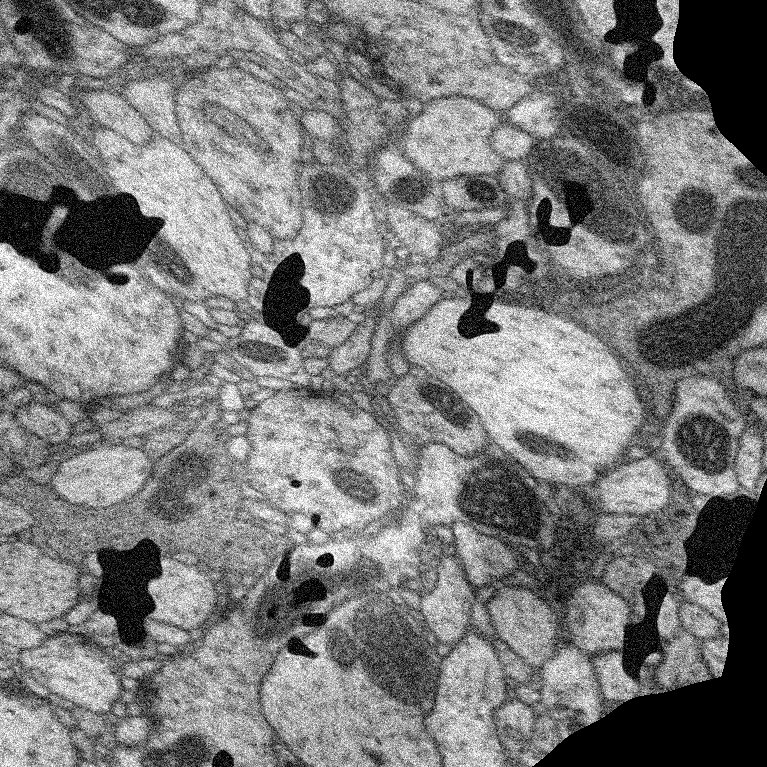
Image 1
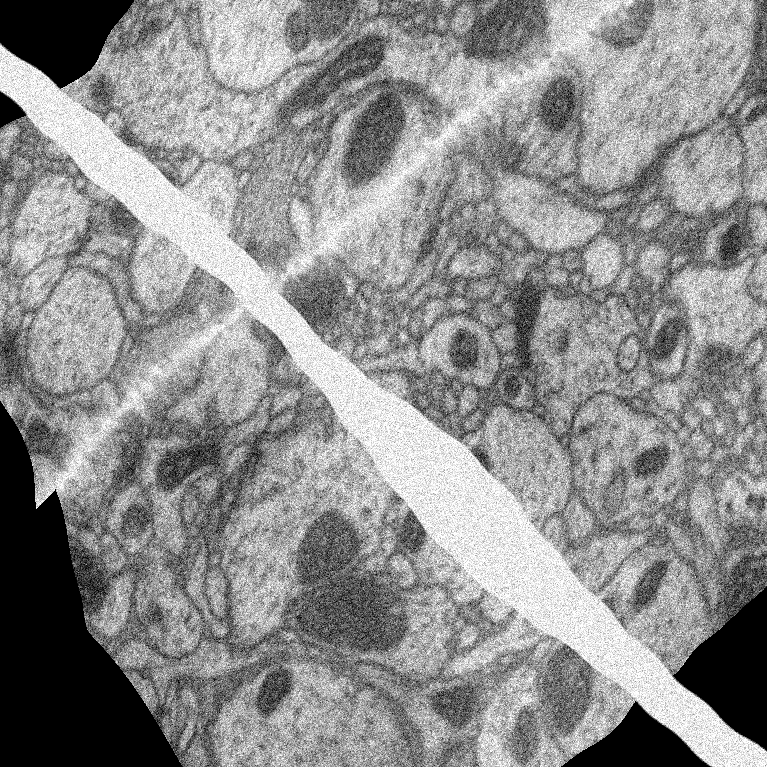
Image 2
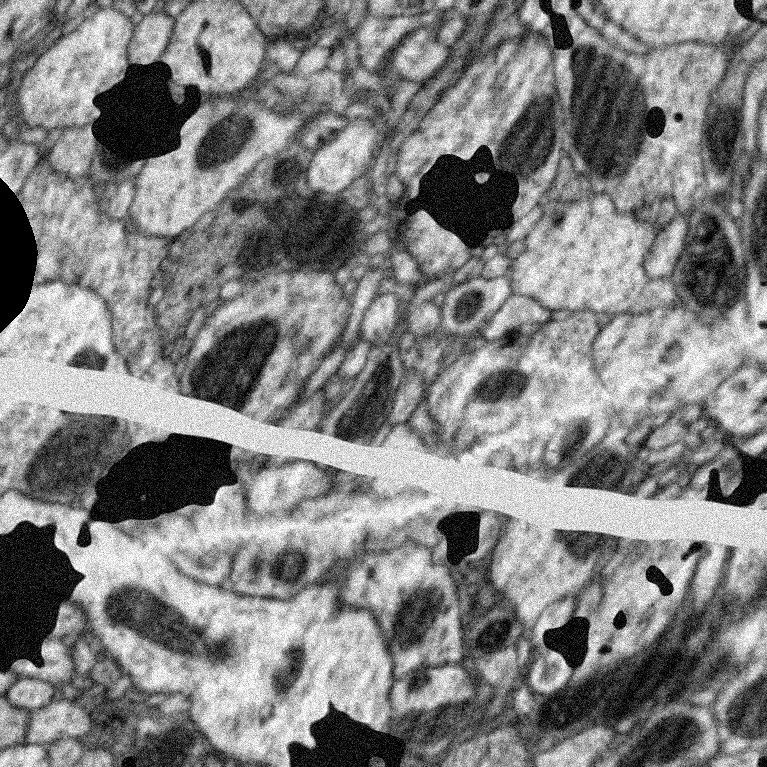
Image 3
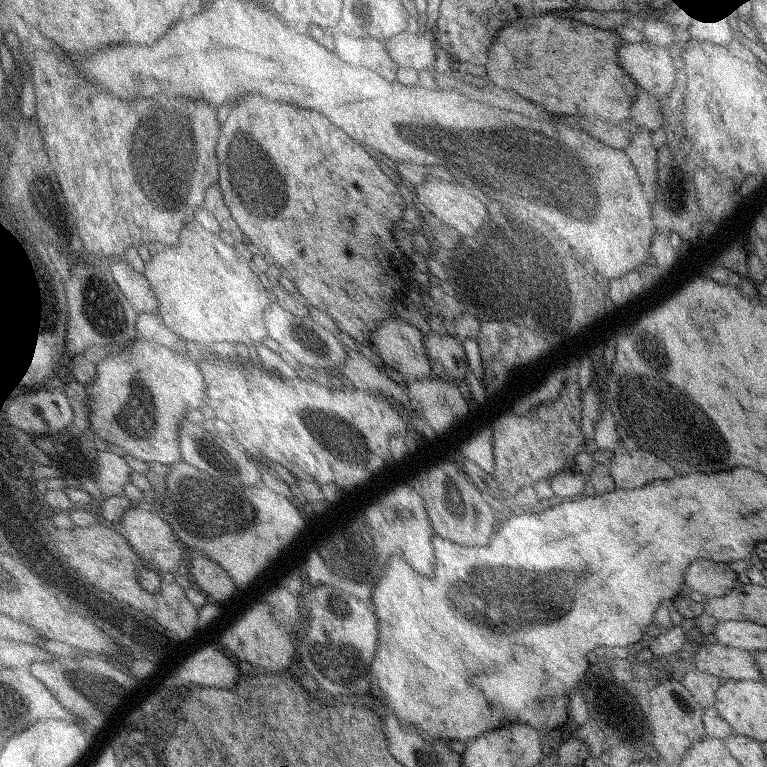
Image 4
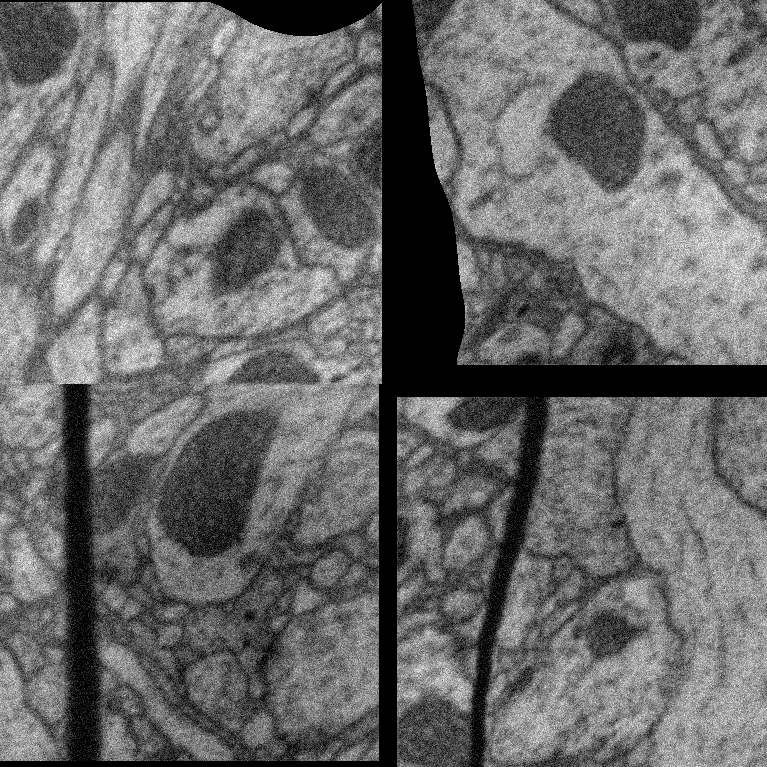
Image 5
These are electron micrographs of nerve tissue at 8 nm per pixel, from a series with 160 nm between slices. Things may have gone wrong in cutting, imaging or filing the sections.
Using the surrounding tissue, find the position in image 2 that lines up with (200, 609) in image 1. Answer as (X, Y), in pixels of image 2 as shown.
(220, 164)

